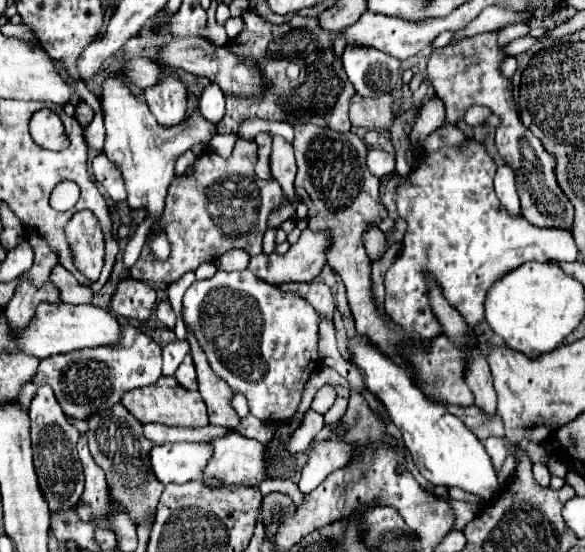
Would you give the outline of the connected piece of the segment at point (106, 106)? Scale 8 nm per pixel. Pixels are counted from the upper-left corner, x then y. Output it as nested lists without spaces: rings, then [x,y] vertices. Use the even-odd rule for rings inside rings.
[[[109,74],[107,82],[103,84],[101,104],[103,104],[105,128],[107,128],[103,152],[123,172],[129,208],[145,210],[145,220],[151,222],[151,230],[147,238],[151,254],[155,260],[163,260],[167,254],[171,254],[171,246],[163,230],[159,230],[159,218],[163,216],[163,202],[167,196],[167,188],[175,176],[173,172],[175,158],[185,150],[189,150],[193,144],[207,144],[216,133],[216,126],[205,122],[199,110],[193,110],[191,114],[187,114],[185,120],[173,128],[159,126],[155,122],[155,116],[149,112],[147,104],[131,96],[127,82],[115,74]]]

